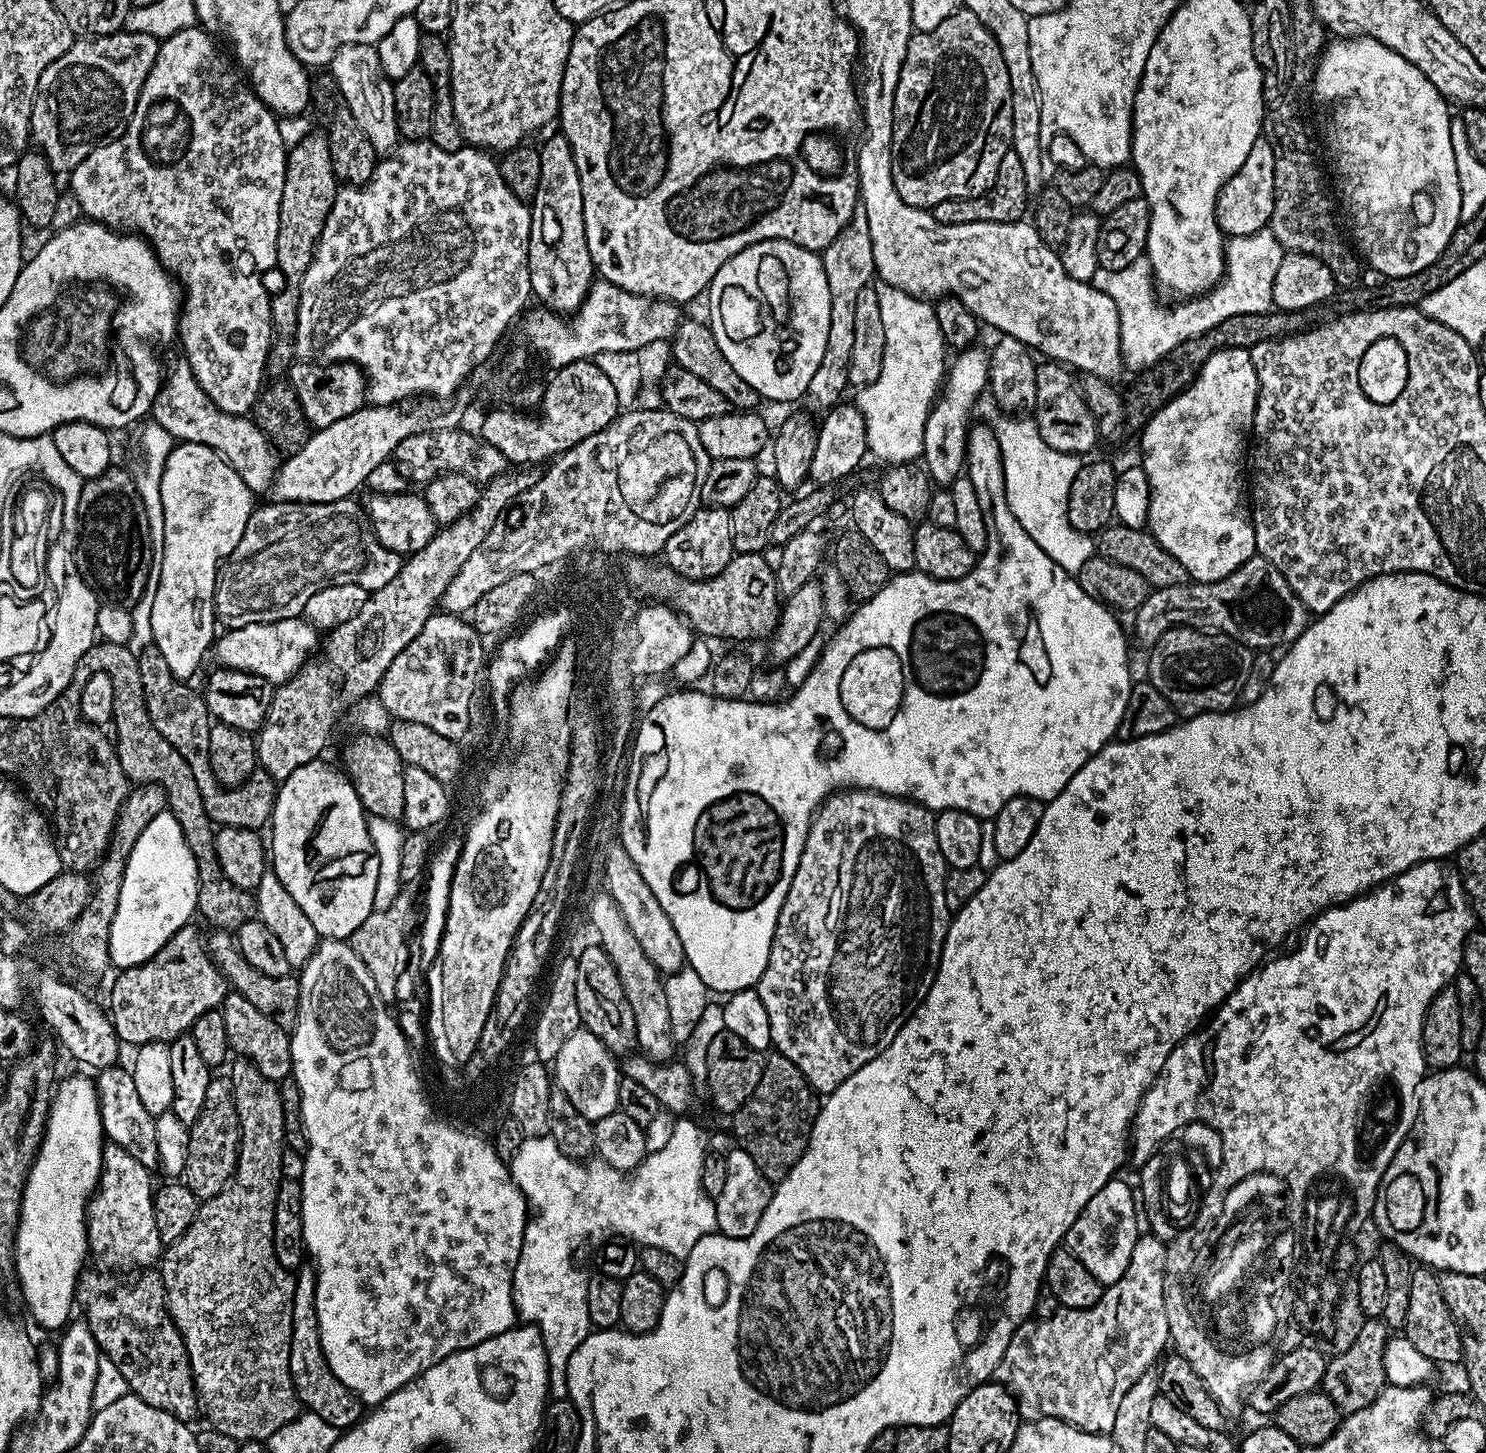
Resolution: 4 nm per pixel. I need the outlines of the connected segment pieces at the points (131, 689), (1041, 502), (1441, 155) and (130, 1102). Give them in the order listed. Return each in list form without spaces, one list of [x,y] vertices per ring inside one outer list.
[[[134,651],[124,656],[121,664],[104,664],[102,670],[110,674],[110,682],[114,685],[114,714],[112,724],[116,728],[114,743],[120,765],[133,785],[143,786],[157,784],[168,796],[167,811],[178,818],[178,826],[182,826],[184,840],[196,859],[198,866],[198,902],[199,915],[204,915],[216,930],[235,930],[241,928],[247,920],[256,916],[256,897],[249,889],[234,886],[226,878],[222,866],[216,857],[216,832],[212,820],[206,814],[206,806],[202,804],[202,794],[194,783],[194,774],[190,766],[186,766],[186,758],[154,730],[154,722],[150,722],[150,714],[146,710],[146,698],[142,690],[142,674],[138,674],[139,655]]]
[[[1008,414],[1003,418],[1005,420],[994,424],[994,431],[1002,454],[1010,510],[1014,518],[1022,522],[1022,530],[1026,530],[1026,534],[1030,534],[1030,538],[1034,538],[1034,542],[1046,550],[1054,563],[1062,566],[1062,570],[1079,574],[1098,548],[1097,541],[1089,533],[1079,532],[1070,526],[1068,517],[1070,482],[1074,482],[1074,474],[1078,474],[1081,457],[1046,446],[1036,429],[1035,419],[1021,418],[1016,414]]]
[[[1362,35],[1353,38],[1336,38],[1325,47],[1319,60],[1315,63],[1310,88],[1313,88],[1326,103],[1332,104],[1332,133],[1328,136],[1328,160],[1332,163],[1332,176],[1336,179],[1336,188],[1340,191],[1341,198],[1348,203],[1348,216],[1352,219],[1353,237],[1351,236],[1351,239],[1354,244],[1354,239],[1356,239],[1355,247],[1358,249],[1359,255],[1366,261],[1367,267],[1382,270],[1383,274],[1390,278],[1418,274],[1422,270],[1426,270],[1440,257],[1442,250],[1446,250],[1446,242],[1450,242],[1454,230],[1462,223],[1460,219],[1462,193],[1459,190],[1458,169],[1450,142],[1452,116],[1448,112],[1449,101],[1445,100],[1444,95],[1437,90],[1434,82],[1430,82],[1430,78],[1426,78],[1426,74],[1422,74],[1422,70],[1418,70],[1418,66],[1406,62],[1406,58],[1402,58],[1402,54],[1390,50],[1390,46],[1382,46],[1382,42]]]
[[[127,1067],[101,1068],[95,1077],[96,1092],[100,1095],[100,1117],[104,1127],[105,1137],[119,1148],[126,1150],[142,1166],[149,1170],[155,1169],[160,1162],[158,1152],[158,1130],[156,1117],[146,1110],[146,1105],[141,1101],[138,1090],[134,1087],[134,1078]]]

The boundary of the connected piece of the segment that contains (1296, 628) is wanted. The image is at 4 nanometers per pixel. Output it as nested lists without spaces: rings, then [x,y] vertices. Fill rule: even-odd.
[[[1257,554],[1225,580],[1152,588],[1144,605],[1136,609],[1134,619],[1136,640],[1145,646],[1160,641],[1166,630],[1183,626],[1233,636],[1253,650],[1276,650],[1280,643],[1293,644],[1308,629],[1310,613],[1290,590],[1284,575],[1265,556]]]

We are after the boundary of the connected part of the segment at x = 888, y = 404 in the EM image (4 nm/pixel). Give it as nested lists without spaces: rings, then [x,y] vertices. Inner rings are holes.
[[[883,282],[875,285],[882,327],[886,330],[886,350],[878,378],[865,388],[855,389],[854,403],[866,422],[868,452],[885,465],[907,464],[921,459],[924,451],[924,427],[928,411],[942,387],[946,375],[944,335],[938,326],[935,307],[927,299],[911,296]]]

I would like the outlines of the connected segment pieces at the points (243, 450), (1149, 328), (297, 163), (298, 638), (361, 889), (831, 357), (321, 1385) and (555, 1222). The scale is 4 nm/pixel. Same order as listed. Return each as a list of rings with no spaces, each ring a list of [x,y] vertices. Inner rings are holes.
[[[178,356],[169,374],[167,371],[155,402],[152,403],[150,416],[175,441],[202,443],[220,453],[253,495],[265,495],[271,488],[282,463],[279,449],[249,417],[226,414],[215,406],[194,378],[187,357]]]
[[[1271,227],[1258,230],[1254,234],[1233,236],[1226,244],[1226,267],[1224,278],[1210,292],[1195,298],[1176,302],[1173,308],[1164,304],[1156,304],[1158,289],[1152,278],[1152,268],[1147,259],[1141,258],[1130,262],[1126,270],[1106,270],[1100,268],[1090,282],[1093,288],[1102,290],[1110,298],[1114,298],[1114,306],[1118,306],[1118,322],[1120,323],[1120,355],[1125,369],[1149,368],[1158,358],[1170,354],[1178,342],[1186,342],[1186,338],[1194,338],[1198,334],[1206,334],[1218,322],[1226,322],[1226,318],[1234,318],[1234,314],[1258,314],[1267,312],[1273,307],[1272,291],[1274,276],[1278,274],[1278,266],[1282,266],[1285,249],[1274,238]]]
[[[320,130],[309,131],[302,142],[291,145],[286,166],[286,178],[282,190],[282,206],[278,222],[278,246],[276,268],[284,275],[288,285],[272,296],[272,347],[268,350],[267,371],[280,378],[287,373],[294,360],[296,319],[300,309],[300,283],[312,261],[322,226],[336,201],[338,181],[330,158],[327,135]]]
[[[303,618],[229,628],[223,634],[217,635],[214,640],[214,656],[216,652],[217,660],[215,663],[232,668],[235,672],[249,672],[261,676],[274,686],[279,686],[296,675],[305,664],[309,663],[311,656],[308,655],[318,648],[317,629]]]
[[[321,758],[306,762],[306,766],[298,766],[298,770],[294,770],[294,774],[290,774],[290,778],[286,778],[277,787],[276,805],[270,821],[270,829],[272,828],[270,868],[280,879],[282,886],[286,886],[286,890],[290,890],[290,898],[294,898],[294,902],[298,902],[298,906],[302,906],[302,914],[306,914],[306,918],[310,918],[310,922],[314,922],[314,930],[319,936],[325,940],[347,941],[354,934],[354,930],[358,930],[358,926],[362,926],[362,922],[366,922],[366,918],[374,910],[374,886],[378,886],[378,858],[368,833],[369,817],[365,813],[351,780],[339,767],[336,769],[334,765],[327,764],[326,761],[327,759]]]
[[[857,206],[850,222],[826,246],[822,253],[826,270],[826,286],[830,286],[830,334],[826,334],[826,350],[822,353],[822,362],[818,362],[818,370],[814,370],[814,378],[810,378],[810,386],[806,393],[816,408],[831,409],[841,403],[844,388],[849,387],[848,367],[850,353],[854,351],[854,313],[858,303],[858,294],[873,283],[876,276],[874,266],[874,246],[870,242],[870,222],[866,222],[866,210]]]
[[[304,1266],[295,1273],[295,1277],[296,1289],[290,1338],[290,1378],[294,1382],[296,1396],[307,1411],[322,1418],[323,1422],[328,1422],[339,1430],[347,1430],[365,1415],[365,1405],[361,1404],[360,1399],[345,1384],[338,1382],[338,1378],[332,1373],[324,1357],[316,1313],[315,1271],[311,1267]]]
[[[680,1118],[675,1121],[673,1134],[670,1135],[670,1142],[666,1143],[666,1146],[662,1147],[662,1150],[649,1152],[648,1155],[645,1156],[644,1161],[634,1169],[634,1175],[627,1172],[620,1172],[614,1166],[610,1166],[606,1161],[599,1158],[592,1158],[587,1162],[581,1162],[580,1160],[567,1157],[566,1154],[562,1154],[560,1148],[558,1148],[550,1135],[525,1138],[522,1146],[518,1146],[518,1154],[514,1154],[514,1158],[510,1162],[512,1181],[520,1187],[520,1192],[524,1195],[525,1200],[528,1202],[529,1209],[532,1211],[528,1225],[524,1231],[524,1237],[522,1238],[522,1250],[518,1254],[518,1266],[514,1270],[512,1293],[514,1294],[514,1302],[516,1303],[519,1319],[539,1329],[540,1336],[544,1339],[544,1349],[548,1355],[548,1387],[553,1397],[567,1397],[570,1354],[574,1354],[574,1350],[578,1350],[578,1346],[582,1346],[582,1342],[588,1337],[589,1331],[592,1328],[590,1314],[586,1310],[586,1302],[588,1301],[588,1276],[582,1269],[576,1268],[575,1262],[572,1261],[572,1255],[583,1246],[584,1240],[590,1239],[591,1236],[601,1235],[600,1237],[603,1237],[605,1234],[609,1237],[624,1236],[627,1240],[635,1240],[637,1245],[643,1246],[649,1244],[650,1246],[658,1246],[662,1250],[666,1250],[669,1254],[686,1258],[690,1254],[690,1250],[694,1250],[694,1246],[703,1236],[713,1235],[713,1233],[717,1231],[716,1202],[713,1197],[706,1194],[706,1190],[702,1186],[704,1158],[710,1151],[708,1136],[704,1133],[704,1128],[698,1121],[686,1119],[687,1118]]]

